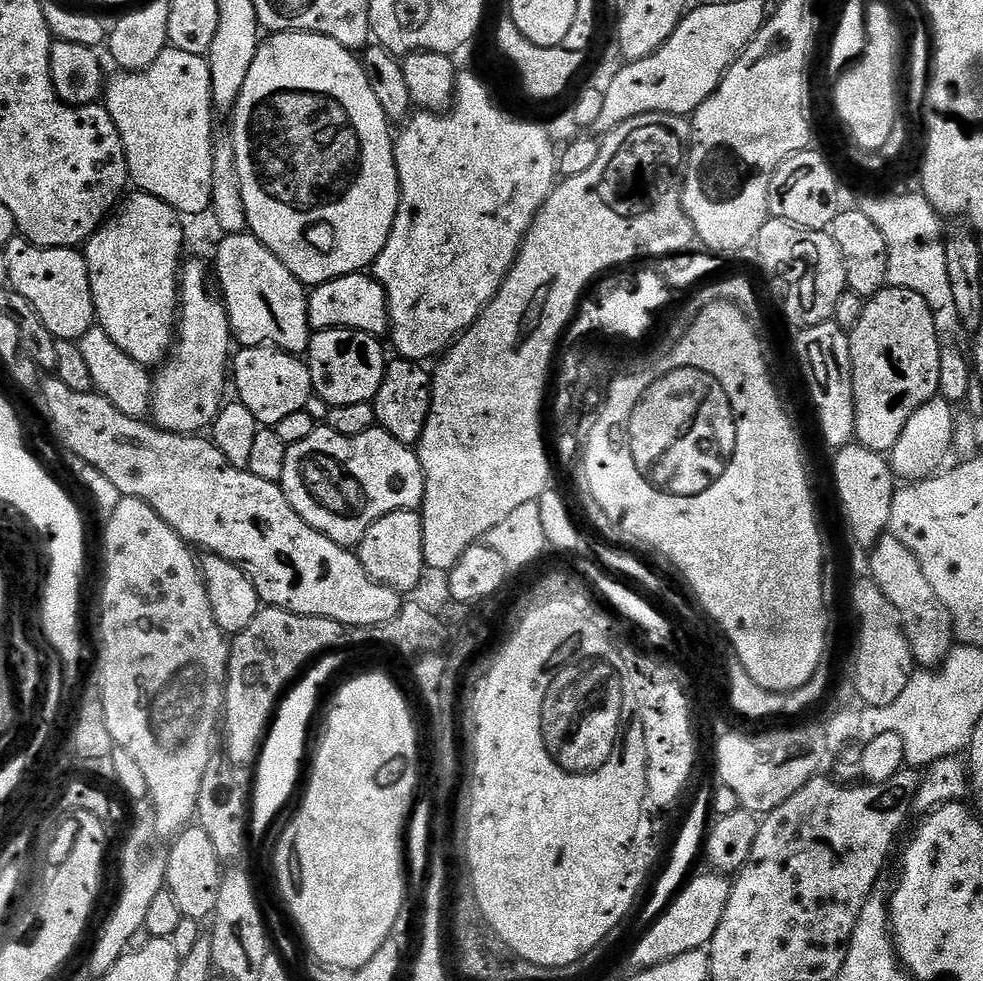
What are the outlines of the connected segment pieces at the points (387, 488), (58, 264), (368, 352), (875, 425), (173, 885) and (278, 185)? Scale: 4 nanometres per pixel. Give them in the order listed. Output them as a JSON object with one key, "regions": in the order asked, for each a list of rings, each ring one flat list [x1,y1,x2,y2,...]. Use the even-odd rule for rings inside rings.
{"regions":[[[318,426,314,430,314,434,310,434,310,438,306,438,297,444,288,445,288,453,286,454,286,466,282,466,282,478,278,482,280,489,286,494,286,498,290,502,290,506,304,519,314,530,318,530,326,538,330,538,335,544,341,544,343,548,351,549,359,544,362,534,366,534,366,530,378,518,386,518,386,514,397,512,398,510,416,510,423,505,424,502,424,471,420,465,420,457,409,445,398,442,398,438,394,438,391,434,384,431,383,428,377,426,366,430,366,434,358,434,354,438,346,438,342,434,338,434,334,430,330,430,326,426]],[[23,238,3,245,11,291,22,294,38,318,57,340,78,342,94,327,96,307,92,301,88,267,83,251,74,248,39,248]],[[348,328,321,329,311,335,306,363,311,370,313,393,326,402,325,405,353,405,357,402,371,403,375,399,378,387,382,384,387,368,388,354,385,354,383,341,376,336,362,331,351,331]],[[885,286,875,296,867,297,858,322,850,330,850,358,852,359,852,397,856,415,855,443,881,454,891,453,906,422,927,400,939,393,938,366,942,351,941,333,934,326,930,306,914,290]],[[199,826,185,828,171,841,171,844,172,849,168,852,168,865,163,865,162,868,163,879,165,881,168,879,166,890,174,894,174,902,178,902,178,910,183,919,207,921,216,910,222,861,213,842,210,842,206,830]],[[278,32,269,35,256,51,254,62,250,62,250,74,246,74,242,94,238,94,230,119,232,119,230,139,236,155,236,173,242,186,242,202,251,235,260,239,284,263,286,270,290,270,290,274,294,274,305,286,325,284,343,276,354,276,371,269,390,238,390,230,398,214,400,179,396,169,394,132,388,129,389,118,382,110,374,90,370,90,370,82,366,82,364,67,360,65,357,53,351,48,343,48,341,44,334,42,334,38,326,38,313,32]]]}

